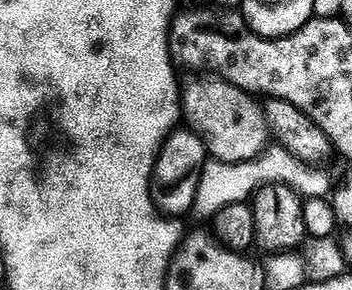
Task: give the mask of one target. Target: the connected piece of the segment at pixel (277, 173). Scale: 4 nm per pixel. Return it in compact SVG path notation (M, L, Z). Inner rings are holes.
M267 148L261 157L255 157L252 161L242 161L238 165L219 168L219 173L207 172L204 177L204 184L194 200L193 212L195 214L202 213L206 208L214 211L224 205L240 203L241 201L249 202L263 183L285 182L287 180L286 172L289 169L288 184L291 189L297 191L303 198L325 198L331 192L330 177L322 170L324 168L299 161L295 156L291 156L285 151L279 152L277 148L274 148L275 150L273 148ZM277 152L280 154L279 157Z

